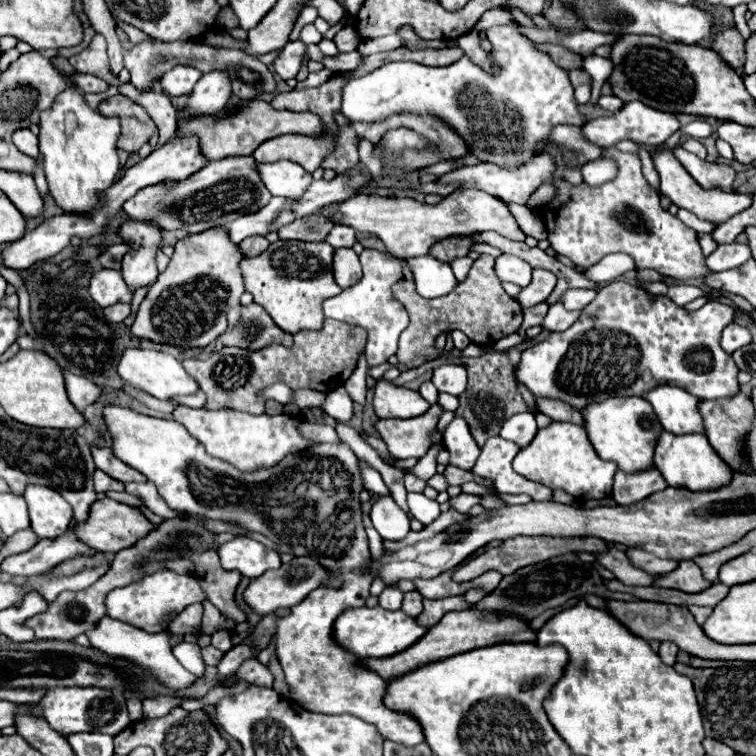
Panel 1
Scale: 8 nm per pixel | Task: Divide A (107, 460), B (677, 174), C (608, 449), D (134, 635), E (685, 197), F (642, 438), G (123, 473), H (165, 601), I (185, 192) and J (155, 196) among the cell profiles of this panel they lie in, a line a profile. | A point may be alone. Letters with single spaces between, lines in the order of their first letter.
A G
B E
C F
D
H
I J

